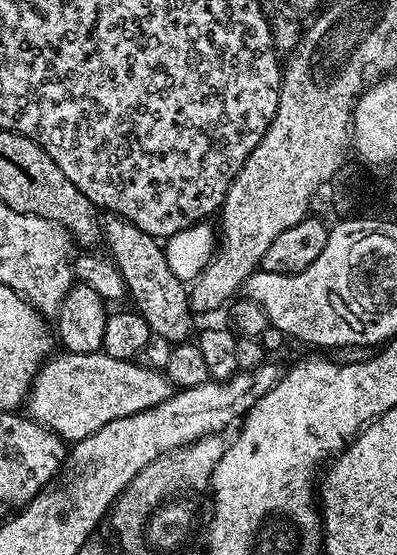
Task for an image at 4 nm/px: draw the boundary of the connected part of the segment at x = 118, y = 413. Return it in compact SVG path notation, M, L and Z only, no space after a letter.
M104 352L59 354L46 360L33 378L27 414L39 425L54 430L66 443L72 444L99 432L99 428L111 424L111 420L123 420L123 416L135 416L135 412L155 408L170 396L171 383L164 373L140 366L140 361L116 359Z

